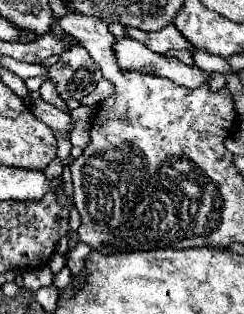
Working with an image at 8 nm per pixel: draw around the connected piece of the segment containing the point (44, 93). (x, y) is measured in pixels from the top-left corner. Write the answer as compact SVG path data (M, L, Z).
M45 80L45 82L43 82L43 88L41 88L39 92L41 92L41 98L43 98L45 102L49 102L49 104L53 104L55 108L59 108L59 110L63 110L63 112L67 112L67 114L69 114L69 108L67 108L65 100L57 94L55 86L53 86L49 80Z

